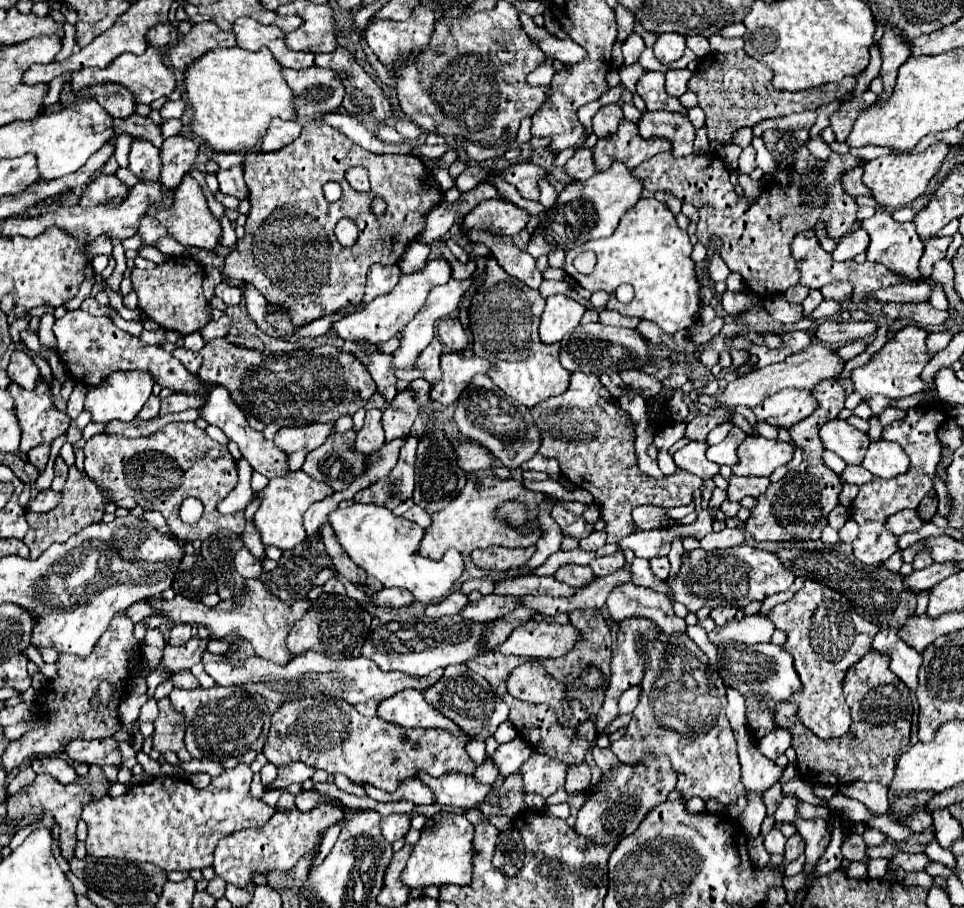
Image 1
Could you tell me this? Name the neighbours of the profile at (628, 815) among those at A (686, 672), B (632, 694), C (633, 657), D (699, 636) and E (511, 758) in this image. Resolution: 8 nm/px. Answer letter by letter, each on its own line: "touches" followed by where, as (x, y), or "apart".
A: touches (657, 756)
B: apart
C: apart
D: apart
E: apart

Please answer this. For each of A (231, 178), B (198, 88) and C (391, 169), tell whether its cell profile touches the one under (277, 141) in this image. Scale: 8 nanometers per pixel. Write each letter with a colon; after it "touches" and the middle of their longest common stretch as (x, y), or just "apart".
A: apart
B: touches (269, 123)
C: touches (285, 145)

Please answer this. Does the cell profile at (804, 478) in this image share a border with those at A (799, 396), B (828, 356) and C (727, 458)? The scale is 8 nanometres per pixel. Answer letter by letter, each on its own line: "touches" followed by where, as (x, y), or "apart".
A: touches (811, 413)
B: touches (822, 380)
C: apart

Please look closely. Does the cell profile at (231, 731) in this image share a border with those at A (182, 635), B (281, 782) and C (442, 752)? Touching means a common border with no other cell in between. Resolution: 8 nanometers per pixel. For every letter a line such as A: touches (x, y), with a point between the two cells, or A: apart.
A: apart
B: apart
C: touches (268, 733)

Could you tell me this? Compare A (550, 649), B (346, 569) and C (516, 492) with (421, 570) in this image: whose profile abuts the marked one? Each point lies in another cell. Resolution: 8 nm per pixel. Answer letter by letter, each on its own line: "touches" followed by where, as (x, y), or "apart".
A: apart
B: touches (344, 550)
C: touches (431, 557)

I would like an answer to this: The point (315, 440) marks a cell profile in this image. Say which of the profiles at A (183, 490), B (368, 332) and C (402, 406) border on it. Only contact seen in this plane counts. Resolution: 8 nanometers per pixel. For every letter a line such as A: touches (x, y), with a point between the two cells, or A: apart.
A: apart
B: apart
C: apart

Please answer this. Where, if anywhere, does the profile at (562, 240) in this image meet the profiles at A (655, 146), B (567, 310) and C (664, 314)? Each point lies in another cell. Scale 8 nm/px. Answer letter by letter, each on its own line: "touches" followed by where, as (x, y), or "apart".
A: touches (615, 161)
B: apart
C: touches (611, 233)

